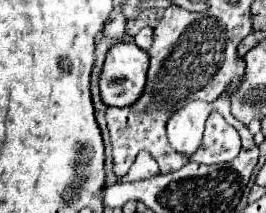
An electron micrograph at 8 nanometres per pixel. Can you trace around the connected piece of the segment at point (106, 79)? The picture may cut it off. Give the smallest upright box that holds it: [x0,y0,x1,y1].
[100,43,150,107]

